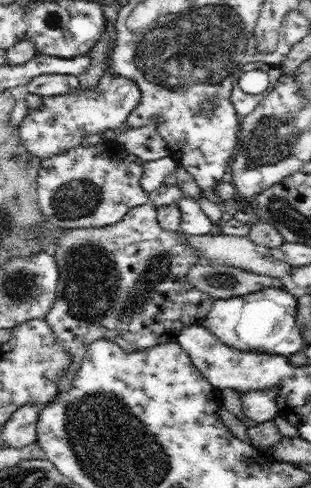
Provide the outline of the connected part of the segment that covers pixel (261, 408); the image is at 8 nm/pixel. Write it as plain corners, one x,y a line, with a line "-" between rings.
276,387
240,393
242,412
256,425
273,420
280,413
275,395

